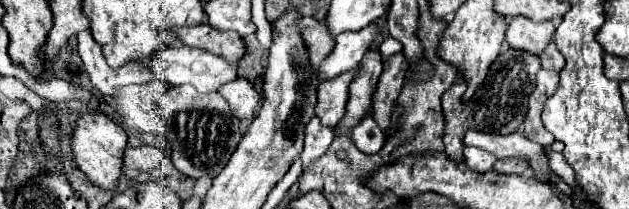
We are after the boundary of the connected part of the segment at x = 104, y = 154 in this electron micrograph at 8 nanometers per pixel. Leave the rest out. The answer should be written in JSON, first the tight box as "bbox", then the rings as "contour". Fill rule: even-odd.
{"bbox":[71,108,127,190],"contour":[[[89,108],[87,112],[79,114],[75,120],[75,128],[71,132],[71,152],[77,166],[87,174],[87,178],[105,190],[113,190],[121,180],[121,158],[127,146],[127,134],[121,126],[111,122],[105,114]]]}

